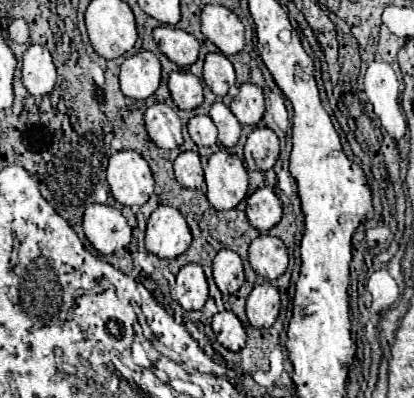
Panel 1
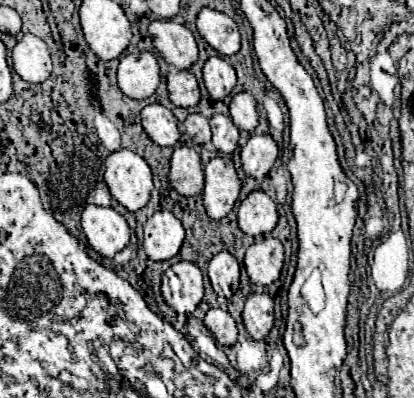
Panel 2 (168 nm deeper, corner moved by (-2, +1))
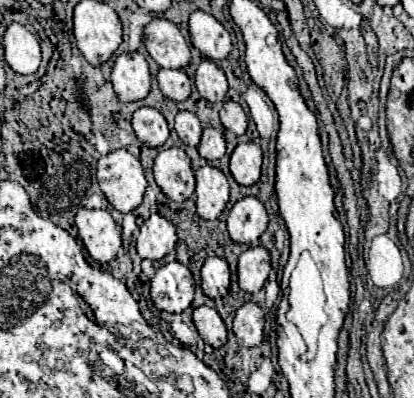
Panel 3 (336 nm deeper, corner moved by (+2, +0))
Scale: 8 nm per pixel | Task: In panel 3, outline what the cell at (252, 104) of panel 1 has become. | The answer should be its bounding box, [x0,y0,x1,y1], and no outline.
[220,101,248,135]

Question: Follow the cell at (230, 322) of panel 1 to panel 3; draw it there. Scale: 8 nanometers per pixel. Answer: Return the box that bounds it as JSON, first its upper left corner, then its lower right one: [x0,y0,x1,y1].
[192,307,226,347]

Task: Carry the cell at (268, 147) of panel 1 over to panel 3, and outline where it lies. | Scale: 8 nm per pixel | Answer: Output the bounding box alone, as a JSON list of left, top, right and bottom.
[230,143,262,185]

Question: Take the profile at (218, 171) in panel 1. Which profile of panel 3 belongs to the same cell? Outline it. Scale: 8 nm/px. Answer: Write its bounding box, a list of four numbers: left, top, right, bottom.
[196,165,230,219]

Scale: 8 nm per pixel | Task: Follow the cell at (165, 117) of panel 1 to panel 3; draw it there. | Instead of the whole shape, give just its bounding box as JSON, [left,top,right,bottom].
[132,107,170,147]

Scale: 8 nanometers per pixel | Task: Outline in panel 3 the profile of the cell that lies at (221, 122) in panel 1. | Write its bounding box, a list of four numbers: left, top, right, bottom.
[198,127,226,161]

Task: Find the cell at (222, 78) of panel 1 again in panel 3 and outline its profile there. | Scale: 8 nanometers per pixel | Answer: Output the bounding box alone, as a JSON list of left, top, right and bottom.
[194,59,228,103]

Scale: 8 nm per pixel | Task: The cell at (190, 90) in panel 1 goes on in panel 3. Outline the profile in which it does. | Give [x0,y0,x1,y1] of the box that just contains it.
[158,69,190,101]

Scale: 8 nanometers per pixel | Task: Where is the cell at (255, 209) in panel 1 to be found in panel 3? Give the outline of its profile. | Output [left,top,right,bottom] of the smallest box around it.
[226,197,268,245]

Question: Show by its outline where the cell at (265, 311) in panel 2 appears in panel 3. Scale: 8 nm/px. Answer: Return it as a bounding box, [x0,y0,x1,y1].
[232,303,264,347]

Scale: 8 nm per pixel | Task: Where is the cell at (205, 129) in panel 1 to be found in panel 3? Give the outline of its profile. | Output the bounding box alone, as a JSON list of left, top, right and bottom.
[174,111,202,147]

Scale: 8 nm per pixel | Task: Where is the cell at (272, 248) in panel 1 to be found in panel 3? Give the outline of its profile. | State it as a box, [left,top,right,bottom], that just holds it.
[238,247,270,293]

